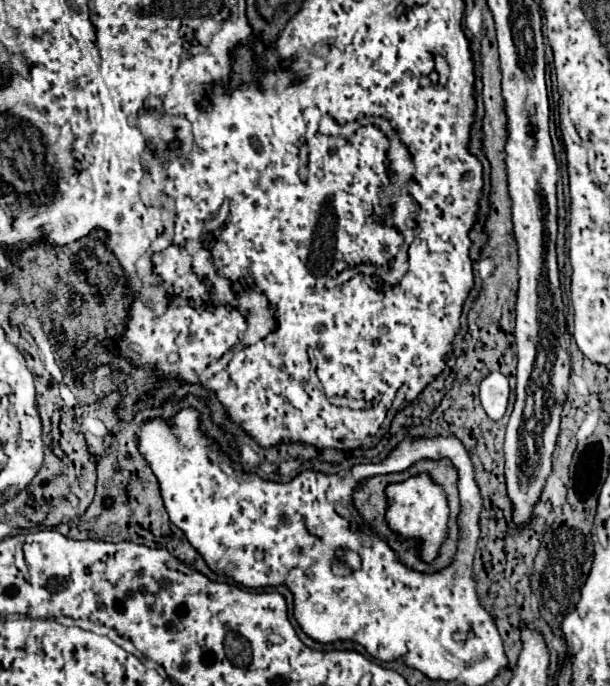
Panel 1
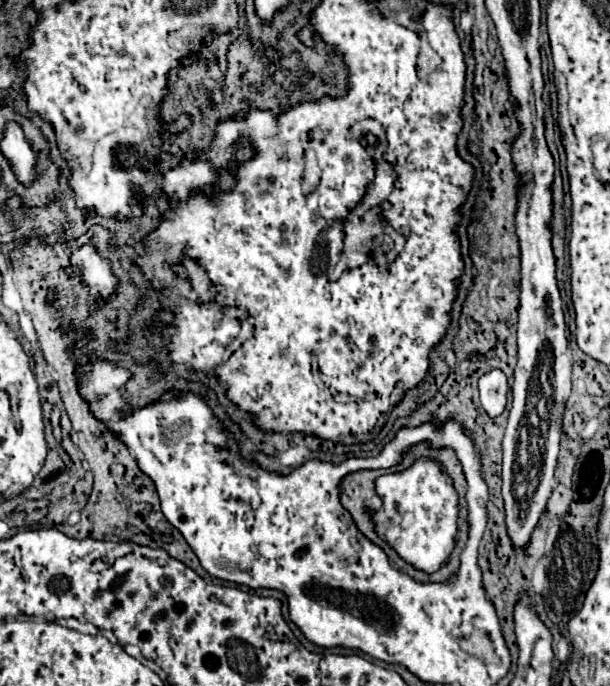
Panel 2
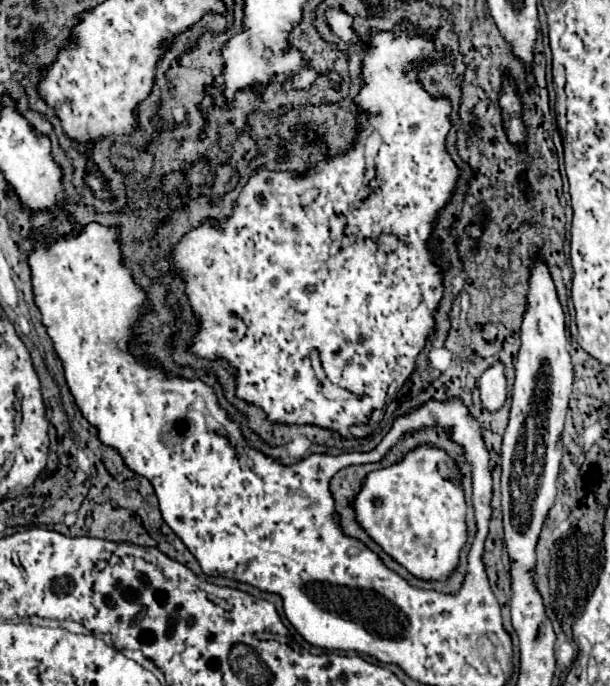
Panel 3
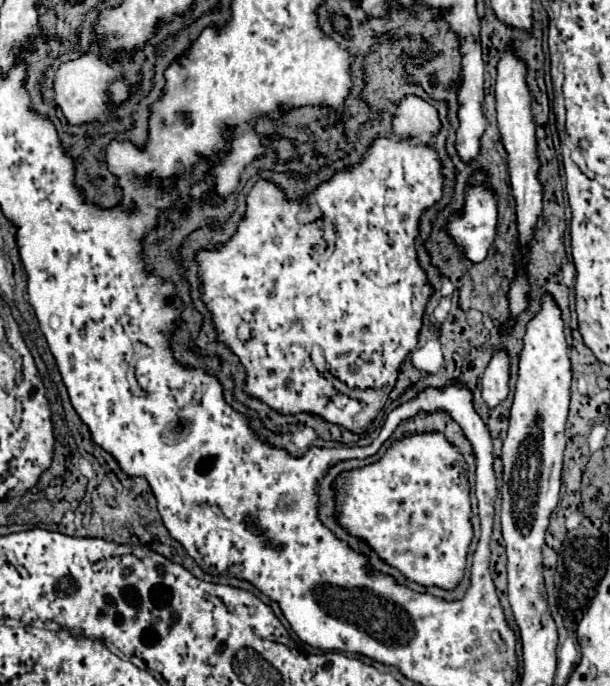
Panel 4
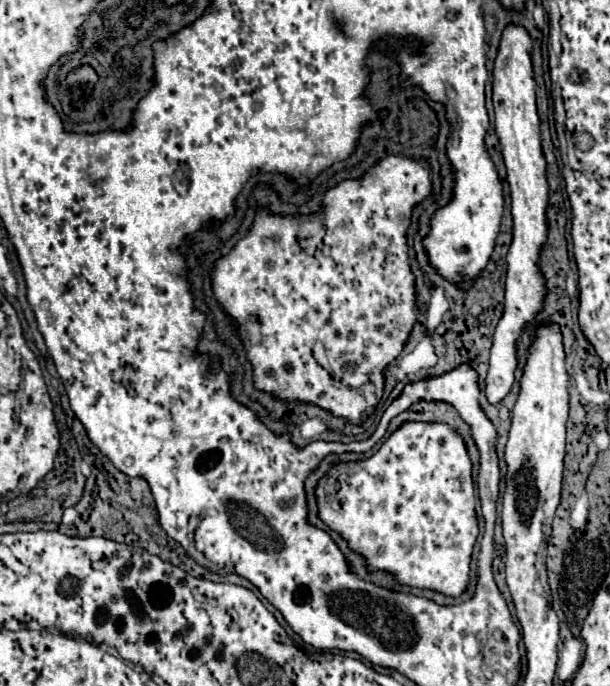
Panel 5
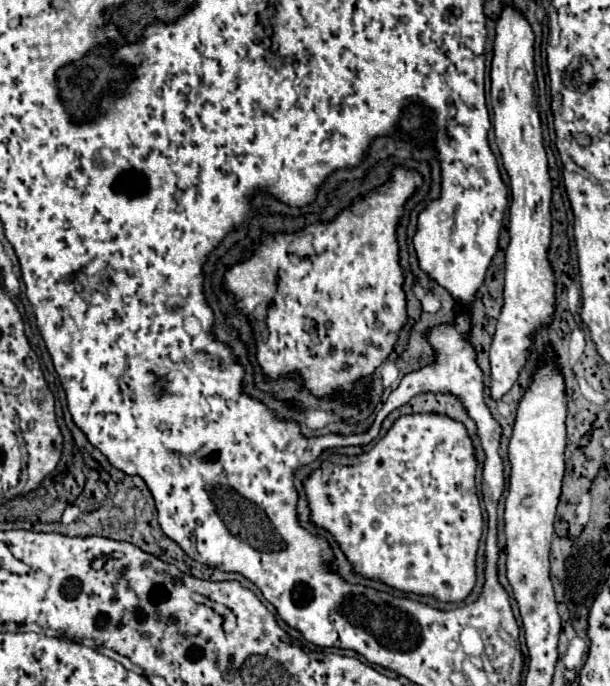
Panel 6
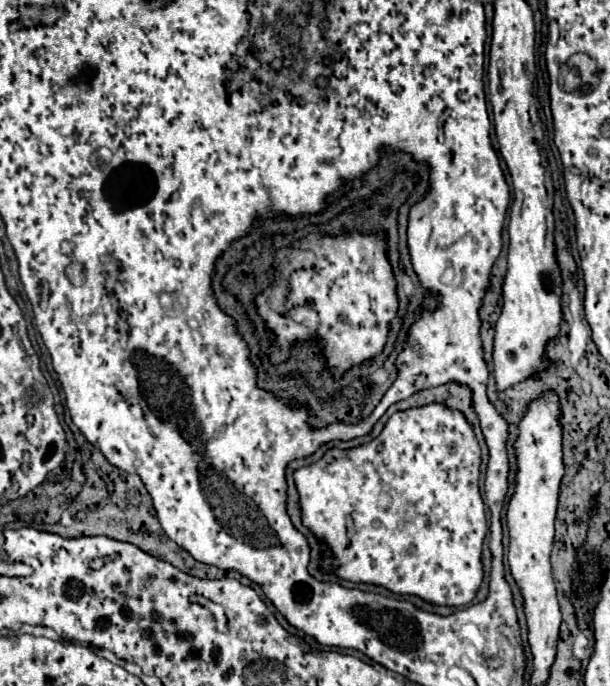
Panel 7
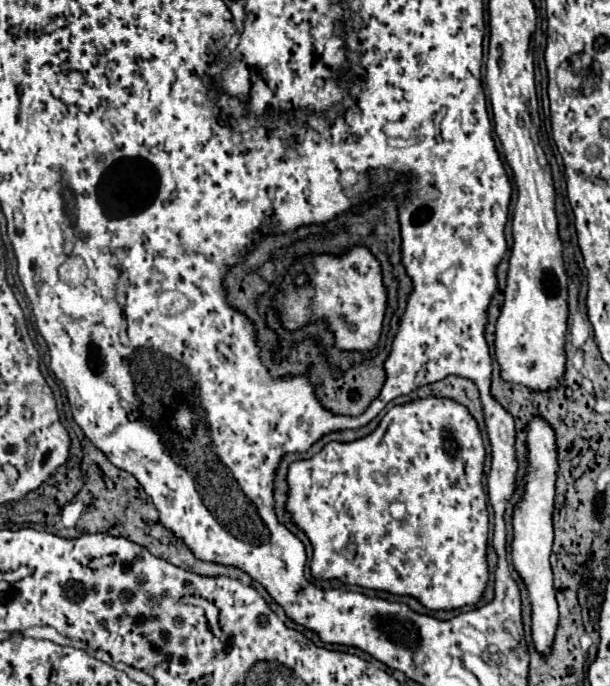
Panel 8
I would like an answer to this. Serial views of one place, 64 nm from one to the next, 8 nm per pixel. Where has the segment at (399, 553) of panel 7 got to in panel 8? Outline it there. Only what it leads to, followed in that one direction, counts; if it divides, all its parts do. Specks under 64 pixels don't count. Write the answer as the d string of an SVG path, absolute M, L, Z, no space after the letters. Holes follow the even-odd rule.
M426 396L418 398L406 404L396 404L392 406L376 430L364 438L358 438L354 442L328 442L318 454L314 454L308 460L296 460L288 466L286 474L286 484L288 484L288 498L286 498L286 512L290 514L290 520L308 536L314 556L310 562L310 572L316 580L340 580L344 584L354 584L362 588L372 588L372 590L384 590L396 596L414 596L422 606L428 610L458 610L462 606L474 606L482 596L488 586L488 560L486 560L486 548L488 548L488 508L486 508L486 494L482 486L482 474L484 474L484 460L486 460L486 450L484 450L484 440L480 434L480 426L476 418L468 412L468 408L452 398L436 398L436 396ZM374 472L382 472L388 482L376 482L372 476ZM400 500L406 504L408 514L404 520L394 520L388 512L388 506Z

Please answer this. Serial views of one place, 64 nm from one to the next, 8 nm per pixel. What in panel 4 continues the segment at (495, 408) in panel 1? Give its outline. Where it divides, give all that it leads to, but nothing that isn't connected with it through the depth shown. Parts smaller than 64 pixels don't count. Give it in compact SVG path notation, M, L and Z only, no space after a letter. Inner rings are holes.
M506 350L494 352L486 372L482 374L482 398L486 404L498 406L508 396L510 384L510 356Z

